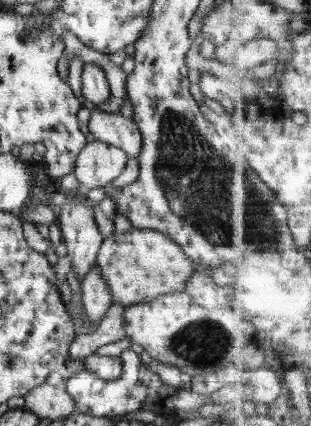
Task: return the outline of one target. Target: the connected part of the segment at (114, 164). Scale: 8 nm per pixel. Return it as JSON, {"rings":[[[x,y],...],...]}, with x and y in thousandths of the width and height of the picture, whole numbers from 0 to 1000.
{"rings":[[[309,326],[248,362],[238,411],[273,448],[331,441],[392,408],[408,373],[392,350]]]}

